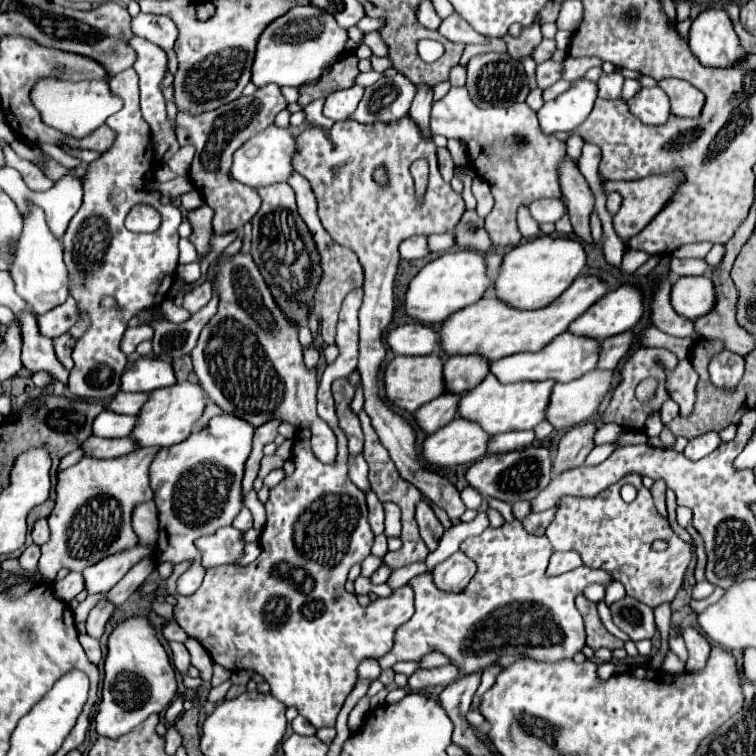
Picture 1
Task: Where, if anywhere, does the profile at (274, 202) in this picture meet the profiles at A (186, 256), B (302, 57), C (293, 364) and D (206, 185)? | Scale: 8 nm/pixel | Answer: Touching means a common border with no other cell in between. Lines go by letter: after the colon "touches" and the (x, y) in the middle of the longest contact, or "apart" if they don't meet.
A: apart
B: apart
C: touches (270, 292)
D: touches (260, 205)

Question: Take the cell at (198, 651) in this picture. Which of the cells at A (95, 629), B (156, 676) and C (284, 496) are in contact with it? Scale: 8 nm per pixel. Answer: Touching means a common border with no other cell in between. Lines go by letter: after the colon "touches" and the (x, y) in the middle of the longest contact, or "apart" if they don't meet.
A: apart
B: apart
C: touches (202, 646)

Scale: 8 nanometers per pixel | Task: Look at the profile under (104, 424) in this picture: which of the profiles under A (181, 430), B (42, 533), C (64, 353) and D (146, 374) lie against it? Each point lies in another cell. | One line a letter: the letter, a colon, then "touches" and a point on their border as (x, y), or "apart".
A: touches (133, 426)
B: apart
C: apart
D: apart

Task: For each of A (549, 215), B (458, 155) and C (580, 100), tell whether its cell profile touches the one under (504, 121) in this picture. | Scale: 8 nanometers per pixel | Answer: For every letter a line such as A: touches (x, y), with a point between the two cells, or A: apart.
A: touches (544, 198)
B: touches (465, 147)
C: touches (540, 127)

